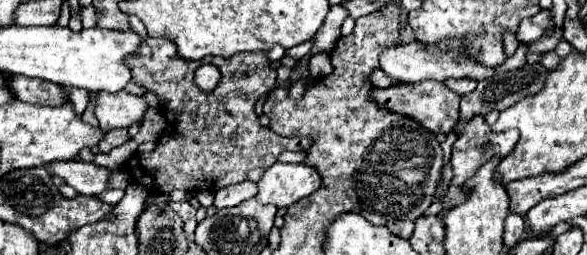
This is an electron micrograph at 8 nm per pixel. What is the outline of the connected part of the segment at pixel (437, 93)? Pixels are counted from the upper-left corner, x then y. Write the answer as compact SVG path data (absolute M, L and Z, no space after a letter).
M412 82L412 84L392 84L388 88L374 88L372 100L382 108L396 112L400 116L408 116L420 122L426 130L434 134L448 134L452 126L458 122L458 102L460 96L446 88L442 82Z

